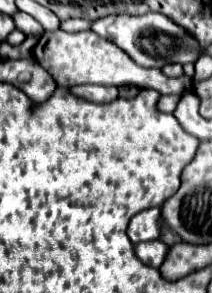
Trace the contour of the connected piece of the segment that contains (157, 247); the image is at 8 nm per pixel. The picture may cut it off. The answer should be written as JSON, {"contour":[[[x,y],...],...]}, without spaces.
{"contour":[[[148,241],[148,243],[136,243],[136,255],[152,267],[160,267],[168,255],[168,245],[162,241]]]}

